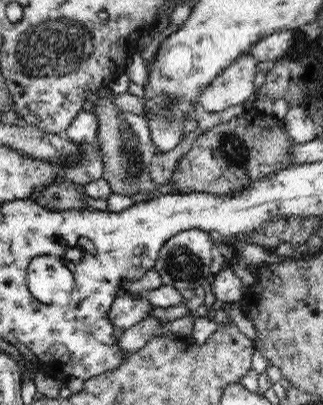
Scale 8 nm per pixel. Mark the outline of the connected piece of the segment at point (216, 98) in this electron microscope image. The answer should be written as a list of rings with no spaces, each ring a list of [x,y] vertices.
[[[252,51],[238,57],[208,88],[202,90],[200,106],[208,112],[222,112],[246,100],[253,100],[258,63]]]

